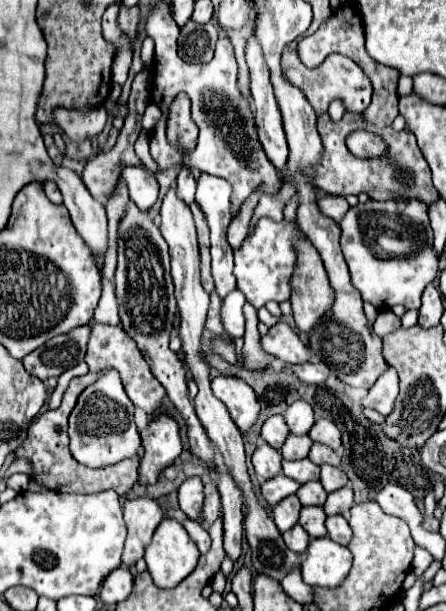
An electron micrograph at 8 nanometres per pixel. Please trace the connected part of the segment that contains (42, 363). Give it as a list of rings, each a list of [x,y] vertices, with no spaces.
[[[90,325],[78,327],[66,335],[50,339],[46,345],[38,347],[22,359],[26,371],[40,381],[50,377],[60,377],[64,371],[78,365],[86,355],[86,343],[90,335]]]

